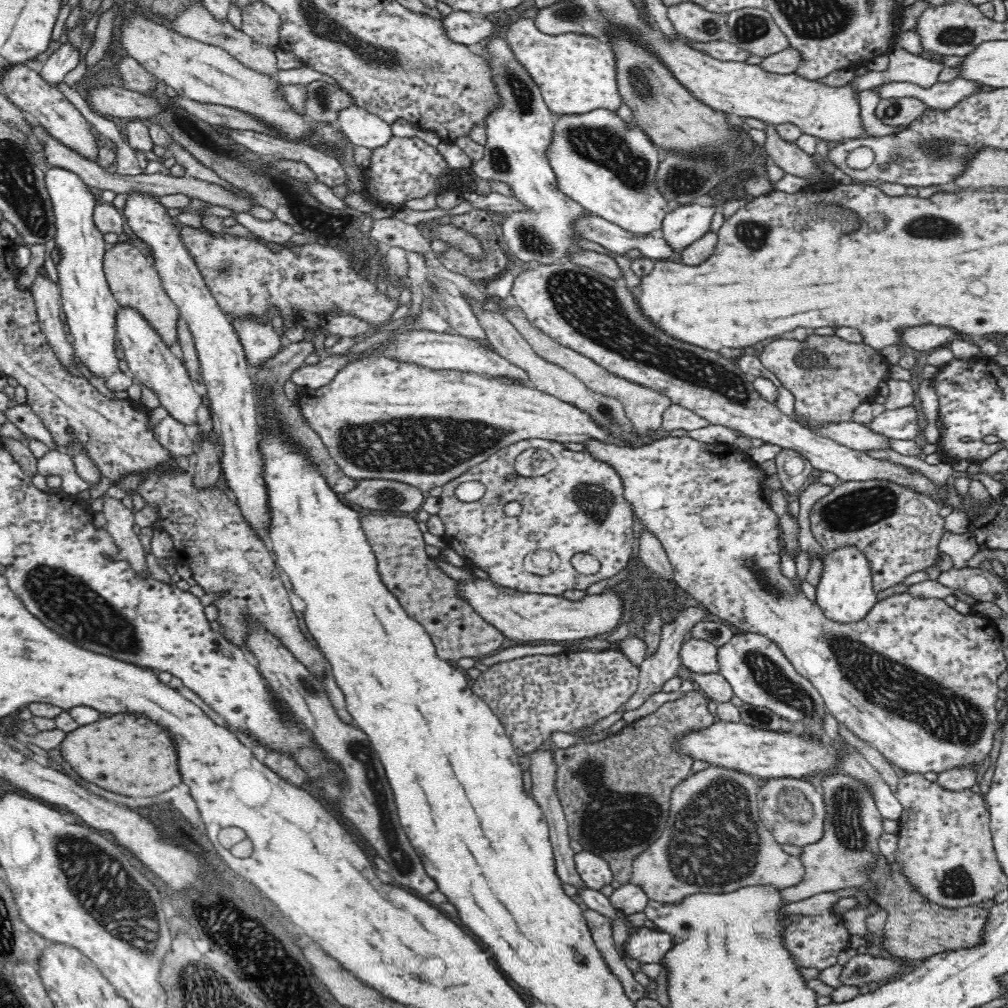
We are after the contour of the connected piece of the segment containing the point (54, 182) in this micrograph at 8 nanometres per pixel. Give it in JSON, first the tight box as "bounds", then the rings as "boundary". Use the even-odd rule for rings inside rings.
{"bounds":[45,166,134,392],"boundary":[[[52,166],[45,173],[45,183],[52,201],[54,225],[56,225],[55,247],[58,254],[56,269],[57,284],[61,294],[61,309],[67,318],[70,338],[75,353],[88,366],[93,377],[106,380],[105,384],[114,392],[124,392],[134,378],[120,371],[116,358],[116,310],[119,302],[108,286],[104,276],[104,235],[95,225],[93,214],[100,199],[75,172]]]}

